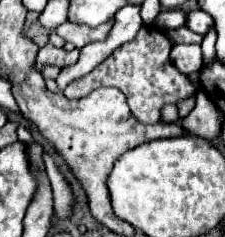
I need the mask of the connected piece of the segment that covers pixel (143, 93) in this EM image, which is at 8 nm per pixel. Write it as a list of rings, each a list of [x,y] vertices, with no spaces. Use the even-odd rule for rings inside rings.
[[[145,25],[139,29],[133,41],[115,49],[89,75],[71,81],[63,91],[63,95],[67,95],[67,99],[81,99],[81,97],[87,97],[93,89],[117,87],[127,97],[131,115],[135,115],[139,123],[155,124],[161,119],[161,107],[165,103],[177,103],[179,99],[191,97],[195,93],[195,87],[191,85],[191,81],[183,73],[179,73],[175,65],[171,65],[169,51],[171,51],[169,39],[155,27]]]

